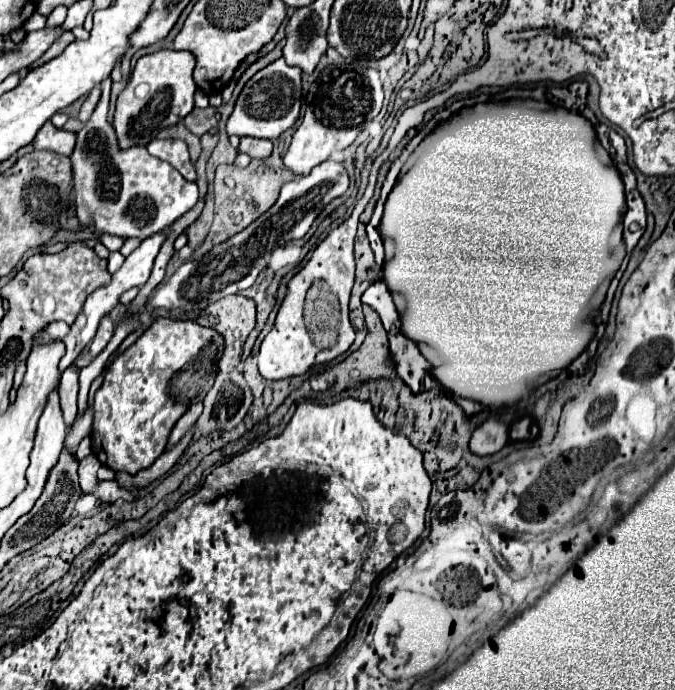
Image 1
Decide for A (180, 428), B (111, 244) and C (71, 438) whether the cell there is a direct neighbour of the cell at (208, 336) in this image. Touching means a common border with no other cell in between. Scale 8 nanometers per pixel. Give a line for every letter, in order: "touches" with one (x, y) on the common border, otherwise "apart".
A: touches (178, 420)
B: apart
C: touches (91, 421)

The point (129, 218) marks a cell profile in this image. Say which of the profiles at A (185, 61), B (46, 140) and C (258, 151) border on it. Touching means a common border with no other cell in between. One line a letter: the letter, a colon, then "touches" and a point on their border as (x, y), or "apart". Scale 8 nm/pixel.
A: touches (117, 140)
B: touches (74, 146)
C: apart

